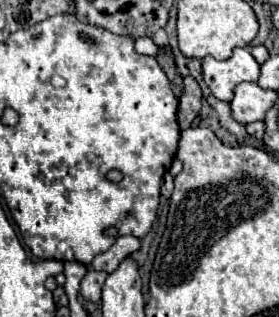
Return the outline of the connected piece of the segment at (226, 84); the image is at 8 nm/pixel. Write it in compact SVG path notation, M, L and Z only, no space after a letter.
M236 47L232 57L226 61L218 61L214 57L204 57L202 69L204 69L206 85L222 101L230 101L234 97L234 87L238 83L258 81L258 77L260 77L258 61L244 47Z

